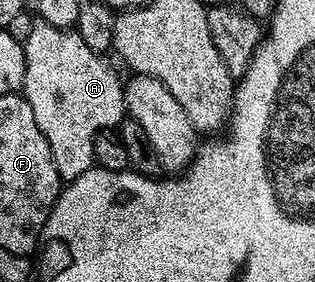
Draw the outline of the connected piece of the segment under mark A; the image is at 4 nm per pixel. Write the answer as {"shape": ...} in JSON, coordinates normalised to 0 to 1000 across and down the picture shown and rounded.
{"shape":[[[133,74],[105,89],[105,117],[73,156],[79,188],[79,287],[67,326],[105,387],[117,457],[143,472],[181,585],[190,638],[257,628],[305,589],[302,489],[375,454],[403,408],[390,340],[394,284],[337,223],[311,181],[283,174],[257,145],[251,113],[210,96],[171,96]]]}

